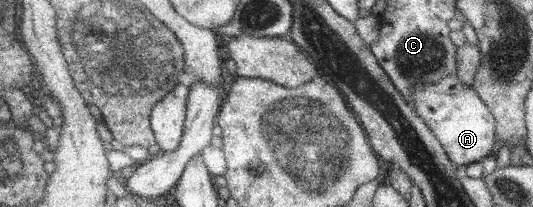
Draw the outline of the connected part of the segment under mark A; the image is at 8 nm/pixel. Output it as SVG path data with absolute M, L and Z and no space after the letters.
M457 73L446 75L430 85L416 85L414 105L455 165L474 164L496 151L497 117L478 92L466 85Z

